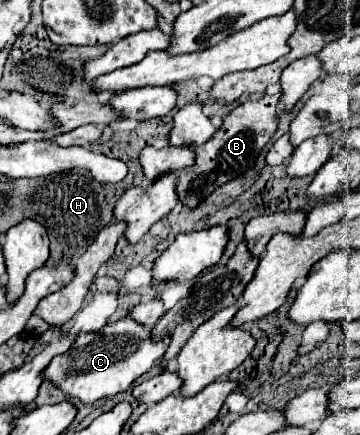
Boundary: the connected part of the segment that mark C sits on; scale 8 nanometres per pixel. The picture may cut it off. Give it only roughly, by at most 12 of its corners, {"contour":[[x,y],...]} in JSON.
{"contour":[[121,318],[81,332],[41,374],[95,404],[153,368],[167,338]]}

